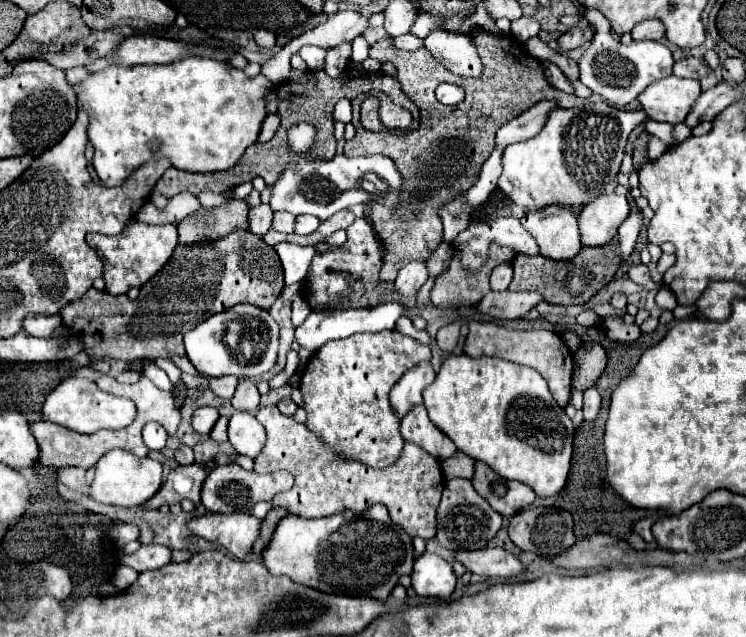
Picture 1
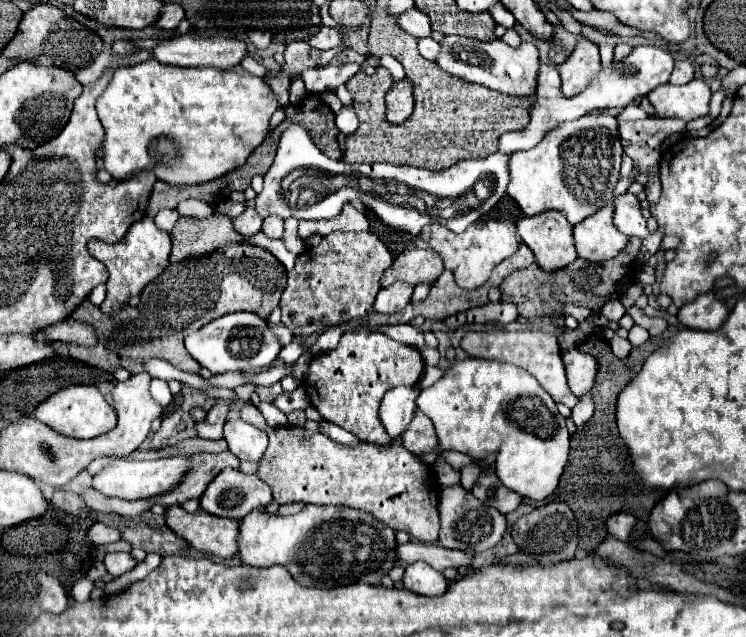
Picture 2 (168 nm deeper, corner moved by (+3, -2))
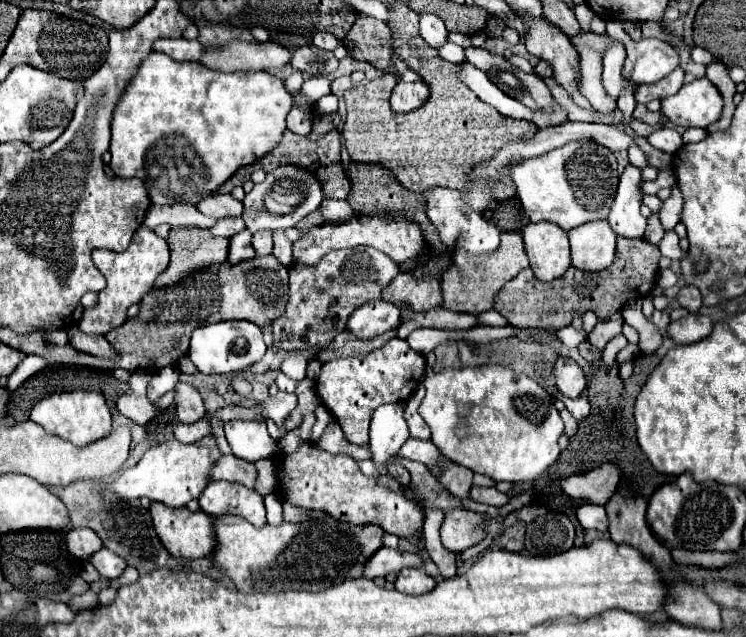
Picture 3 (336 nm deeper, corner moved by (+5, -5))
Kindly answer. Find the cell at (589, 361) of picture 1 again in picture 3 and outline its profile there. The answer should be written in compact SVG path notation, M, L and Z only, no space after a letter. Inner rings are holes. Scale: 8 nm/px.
M559 357L555 361L553 375L555 375L555 387L569 399L577 399L587 385L587 379L581 367L567 357Z

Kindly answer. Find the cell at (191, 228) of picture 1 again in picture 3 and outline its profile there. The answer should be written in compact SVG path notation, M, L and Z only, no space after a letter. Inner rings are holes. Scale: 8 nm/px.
M171 227L167 237L171 249L169 267L157 277L155 287L167 287L195 269L221 265L227 259L229 241L213 237L201 227Z

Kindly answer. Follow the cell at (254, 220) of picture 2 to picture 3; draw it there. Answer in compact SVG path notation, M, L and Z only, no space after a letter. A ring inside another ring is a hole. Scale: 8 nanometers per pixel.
M225 217L225 219L219 219L213 227L209 227L211 235L215 235L215 237L225 237L225 239L233 237L235 233L239 233L239 231L243 231L243 229L245 229L245 223L243 223L241 217Z

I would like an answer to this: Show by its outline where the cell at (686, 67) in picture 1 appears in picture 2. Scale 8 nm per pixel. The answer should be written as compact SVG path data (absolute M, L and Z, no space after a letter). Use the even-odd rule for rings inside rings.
M677 60L677 62L675 62L675 70L673 70L669 82L671 82L671 84L687 84L687 82L691 82L693 78L695 78L695 68L693 68L693 64L691 64L689 60Z

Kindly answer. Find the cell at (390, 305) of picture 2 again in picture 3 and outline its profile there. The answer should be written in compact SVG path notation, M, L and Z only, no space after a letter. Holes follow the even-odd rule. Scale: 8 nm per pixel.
M369 301L355 309L347 319L347 331L357 339L371 339L399 325L399 307L387 301Z

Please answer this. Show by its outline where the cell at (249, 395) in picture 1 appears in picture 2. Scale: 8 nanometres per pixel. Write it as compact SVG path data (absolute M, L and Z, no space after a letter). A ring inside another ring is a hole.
M217 404L207 412L207 418L195 424L199 438L205 440L221 440L223 438L223 424L229 414L229 404Z

